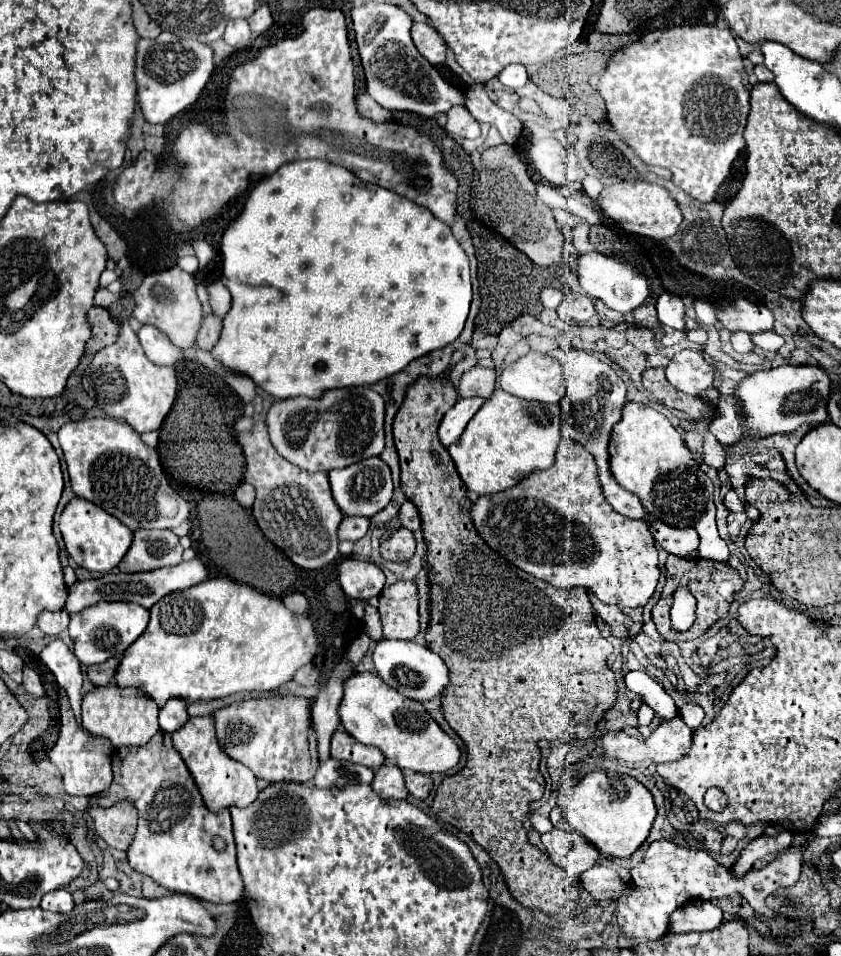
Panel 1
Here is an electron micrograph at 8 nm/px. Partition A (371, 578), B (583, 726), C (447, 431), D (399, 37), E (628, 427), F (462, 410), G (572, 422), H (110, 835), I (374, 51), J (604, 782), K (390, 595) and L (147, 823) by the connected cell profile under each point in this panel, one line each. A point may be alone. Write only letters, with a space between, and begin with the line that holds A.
A
B
C F
D I
E
G
H
J
K
L

